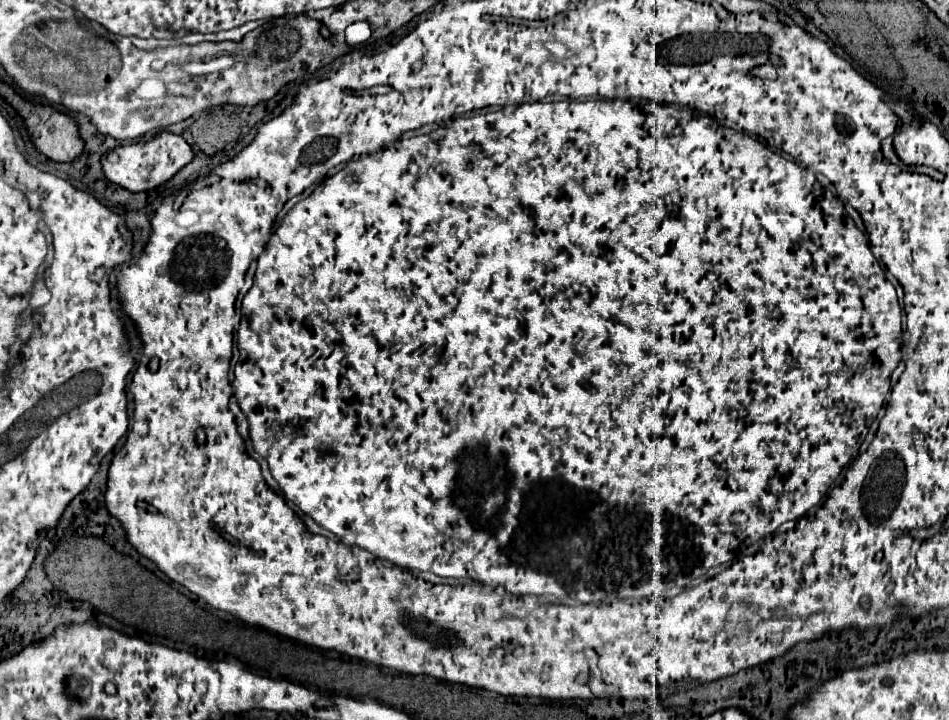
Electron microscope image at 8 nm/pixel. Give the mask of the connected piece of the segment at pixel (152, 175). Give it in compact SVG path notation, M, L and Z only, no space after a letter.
M159 132L147 142L135 142L129 146L117 146L115 150L107 152L101 156L101 166L105 176L113 182L119 184L121 188L129 192L143 192L151 190L163 182L167 182L171 176L179 172L187 162L191 162L193 152L191 146L177 134L171 132Z

